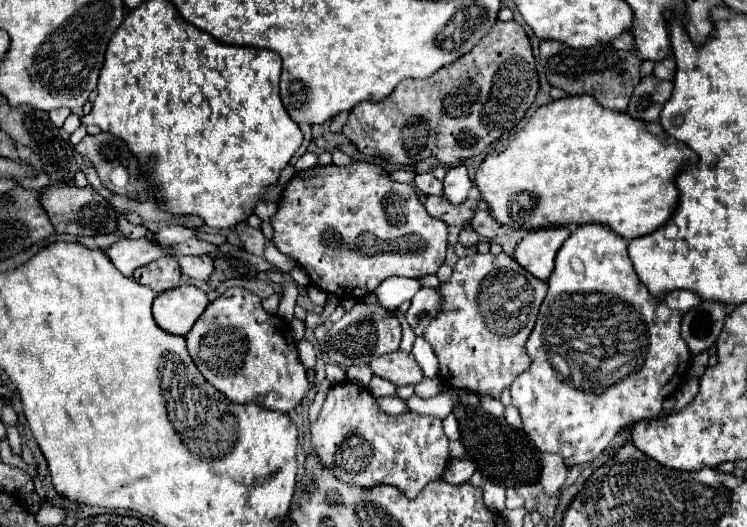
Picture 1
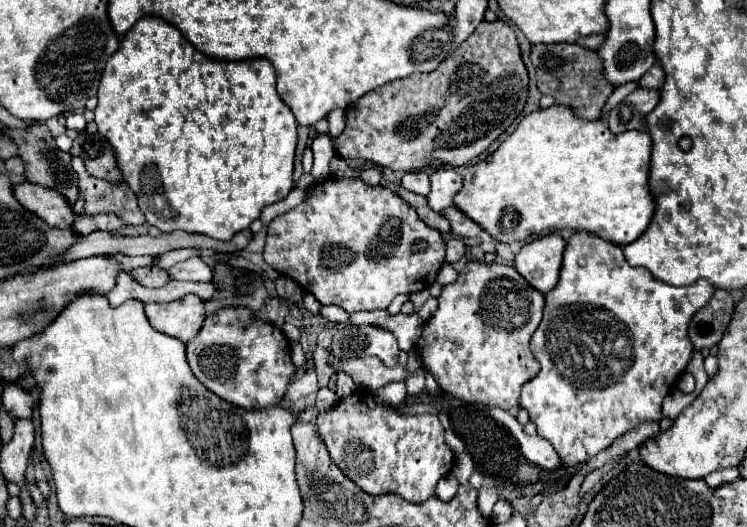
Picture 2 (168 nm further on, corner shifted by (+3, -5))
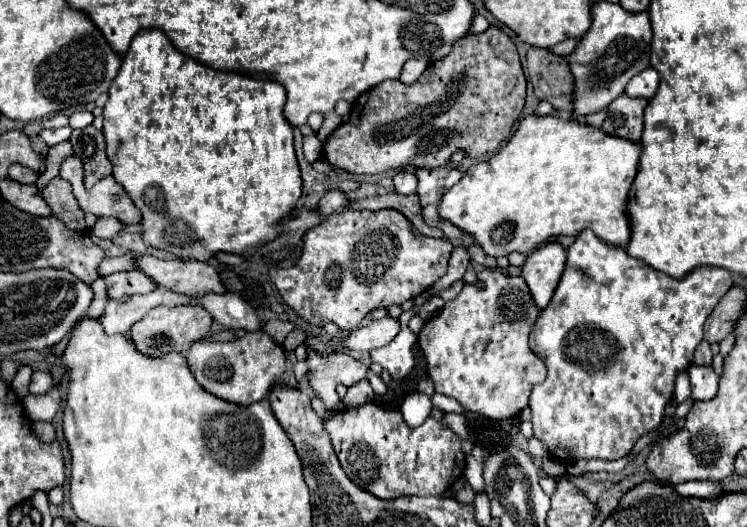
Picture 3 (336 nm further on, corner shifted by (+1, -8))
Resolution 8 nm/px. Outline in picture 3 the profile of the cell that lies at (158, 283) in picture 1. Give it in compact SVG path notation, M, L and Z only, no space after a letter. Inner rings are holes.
M116 272L104 278L108 286L108 298L114 300L126 300L132 294L148 294L156 290L156 282L150 276L144 276L144 272Z

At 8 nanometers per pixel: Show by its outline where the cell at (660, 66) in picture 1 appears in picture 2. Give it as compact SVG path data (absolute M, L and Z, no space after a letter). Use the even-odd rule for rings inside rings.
M654 65L646 75L642 75L638 79L638 87L644 87L644 89L660 89L664 85L664 71L660 65Z

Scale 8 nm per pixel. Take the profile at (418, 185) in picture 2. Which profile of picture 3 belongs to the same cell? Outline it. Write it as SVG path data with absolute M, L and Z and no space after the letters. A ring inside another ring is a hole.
M398 172L394 176L394 186L396 186L396 192L400 192L400 194L416 194L416 190L418 190L418 178L414 174Z

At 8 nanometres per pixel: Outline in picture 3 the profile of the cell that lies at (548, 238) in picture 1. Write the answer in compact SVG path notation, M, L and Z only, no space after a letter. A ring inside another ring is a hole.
M558 242L544 244L526 256L526 262L522 266L522 278L526 280L540 310L550 302L564 272L564 266L566 250Z

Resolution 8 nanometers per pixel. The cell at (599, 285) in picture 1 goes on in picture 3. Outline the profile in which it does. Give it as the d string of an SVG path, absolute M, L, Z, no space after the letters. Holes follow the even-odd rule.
M582 230L568 248L566 270L550 304L530 330L530 348L548 368L546 380L530 394L534 436L546 442L548 452L562 462L626 456L640 436L662 422L676 374L690 368L694 350L702 342L704 320L730 286L730 272L720 268L696 268L688 280L672 280L628 256L624 248L608 246L592 230Z

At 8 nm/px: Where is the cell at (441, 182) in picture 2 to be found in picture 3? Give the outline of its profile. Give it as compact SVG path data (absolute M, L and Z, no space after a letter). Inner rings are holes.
M440 166L434 170L418 170L416 172L418 180L420 180L420 188L418 188L418 198L422 202L422 206L430 206L430 204L438 204L442 200L442 196L446 194L446 190L450 190L460 178L462 172L450 166Z

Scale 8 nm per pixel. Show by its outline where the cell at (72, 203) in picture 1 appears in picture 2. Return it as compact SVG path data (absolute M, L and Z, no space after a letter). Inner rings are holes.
M24 181L24 183L14 185L14 197L18 199L20 205L24 205L32 213L36 213L48 225L60 227L60 229L72 227L76 213L64 201L64 197L58 195L58 191L44 189L42 185L34 185L30 181Z

